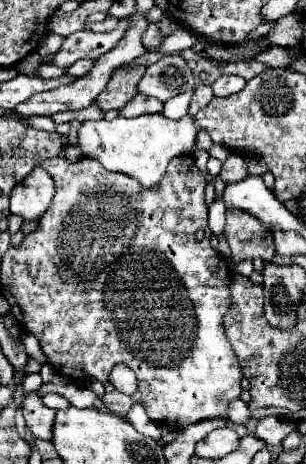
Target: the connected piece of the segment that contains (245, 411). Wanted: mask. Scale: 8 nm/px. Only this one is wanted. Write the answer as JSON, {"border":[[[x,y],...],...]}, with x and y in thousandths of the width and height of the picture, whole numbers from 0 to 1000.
{"border":[[[778,860],[778,864],[758,864],[758,873],[752,873],[742,894],[742,901],[758,912],[794,912],[794,916],[804,916],[817,897],[820,884],[804,866],[791,864],[791,860]]]}

